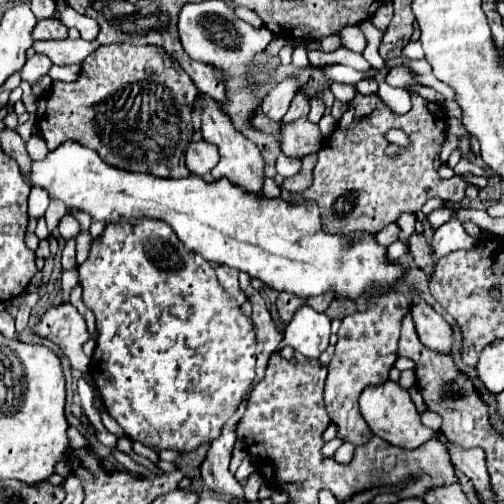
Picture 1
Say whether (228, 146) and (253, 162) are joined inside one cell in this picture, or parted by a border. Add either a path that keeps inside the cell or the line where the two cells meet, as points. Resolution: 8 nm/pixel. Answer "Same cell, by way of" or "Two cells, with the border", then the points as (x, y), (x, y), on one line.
Same cell, by way of (241, 154)

